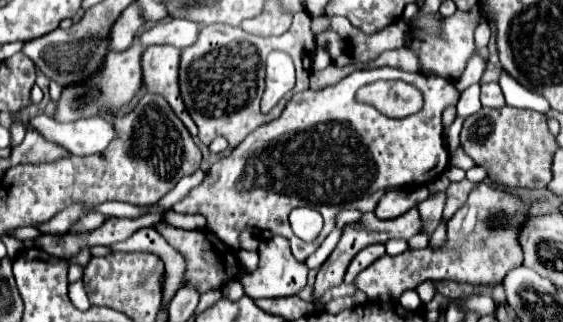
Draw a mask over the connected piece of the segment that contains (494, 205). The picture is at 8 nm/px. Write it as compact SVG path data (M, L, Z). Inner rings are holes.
M481 182L471 190L465 206L447 222L447 240L441 248L405 250L399 256L385 254L357 276L355 286L365 292L369 300L397 300L405 290L417 288L427 280L455 280L473 286L503 282L511 268L523 264L519 234L535 202L539 200L523 200L511 190Z

